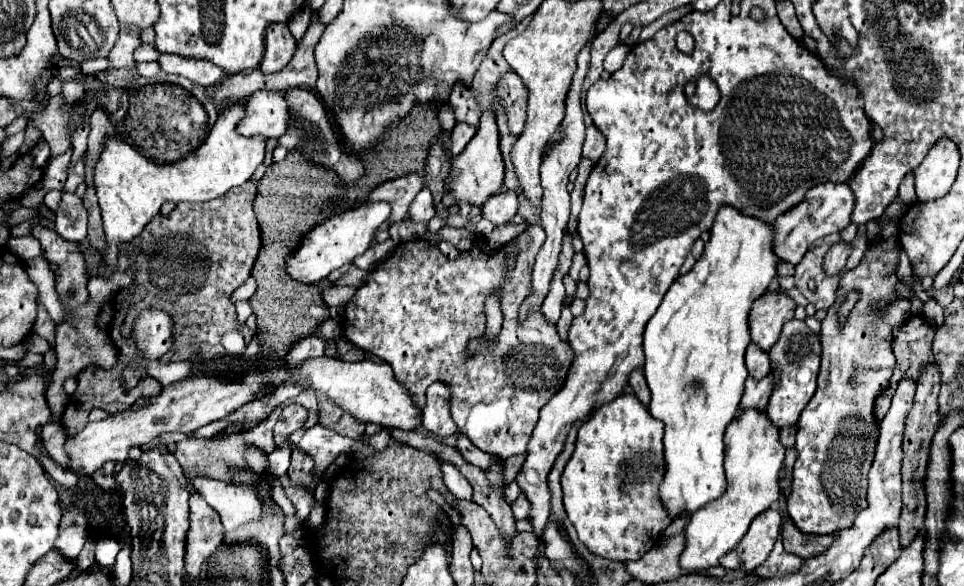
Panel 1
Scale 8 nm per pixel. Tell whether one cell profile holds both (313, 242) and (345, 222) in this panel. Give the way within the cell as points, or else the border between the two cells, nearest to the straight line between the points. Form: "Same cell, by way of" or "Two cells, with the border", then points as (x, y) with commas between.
Same cell, by way of (325, 240)

